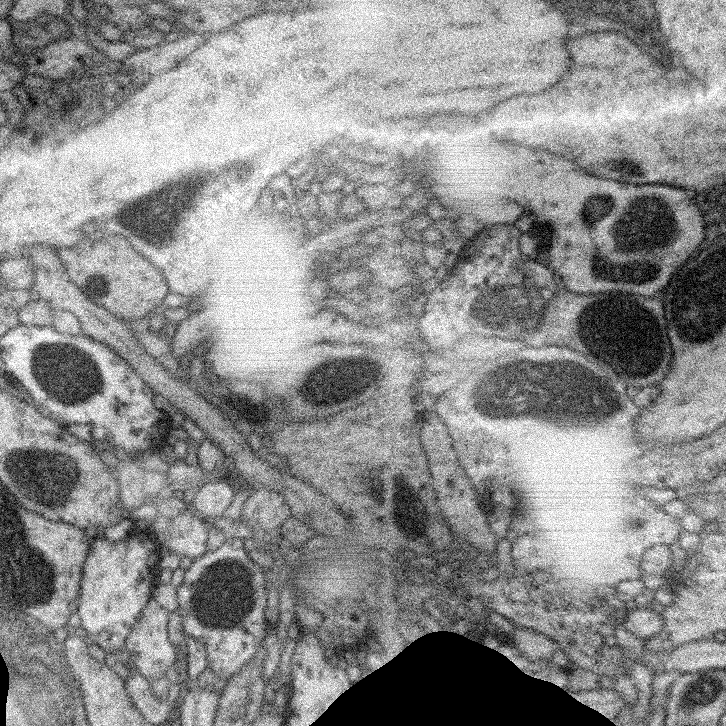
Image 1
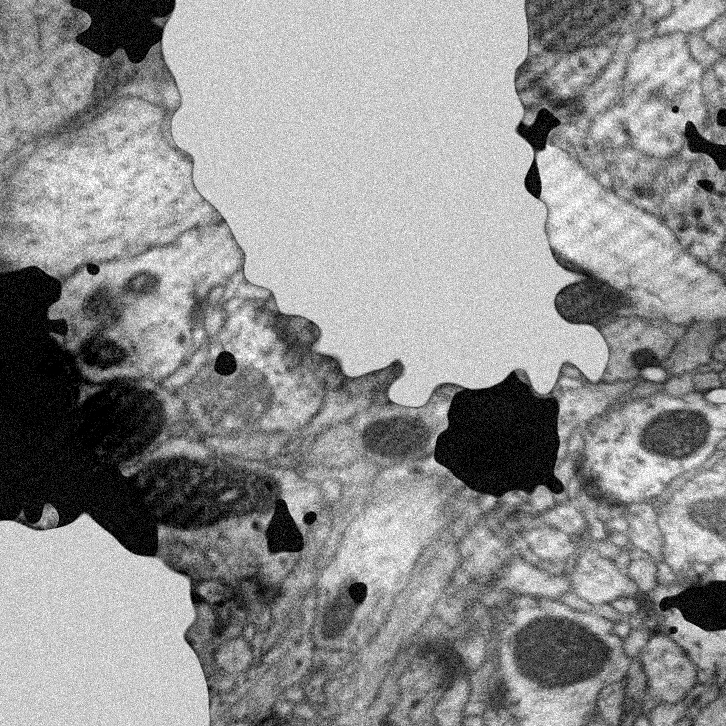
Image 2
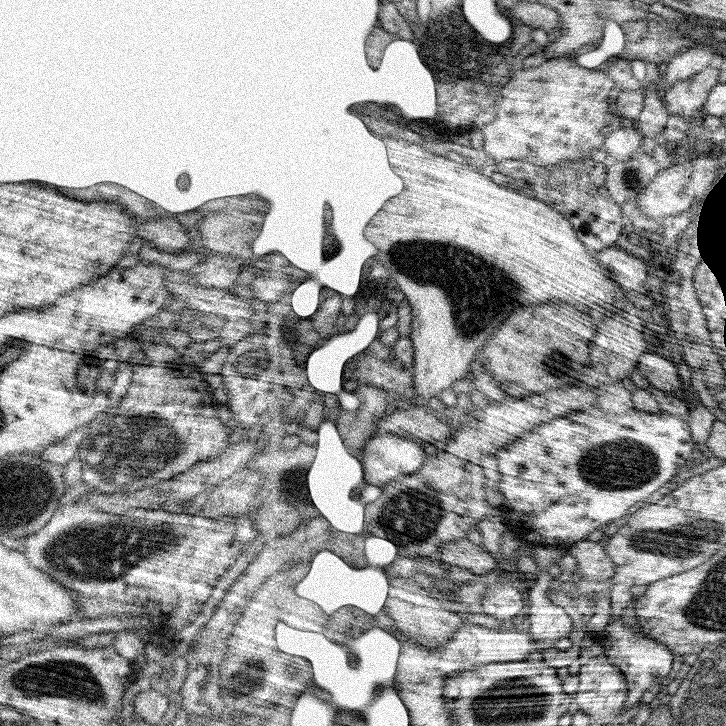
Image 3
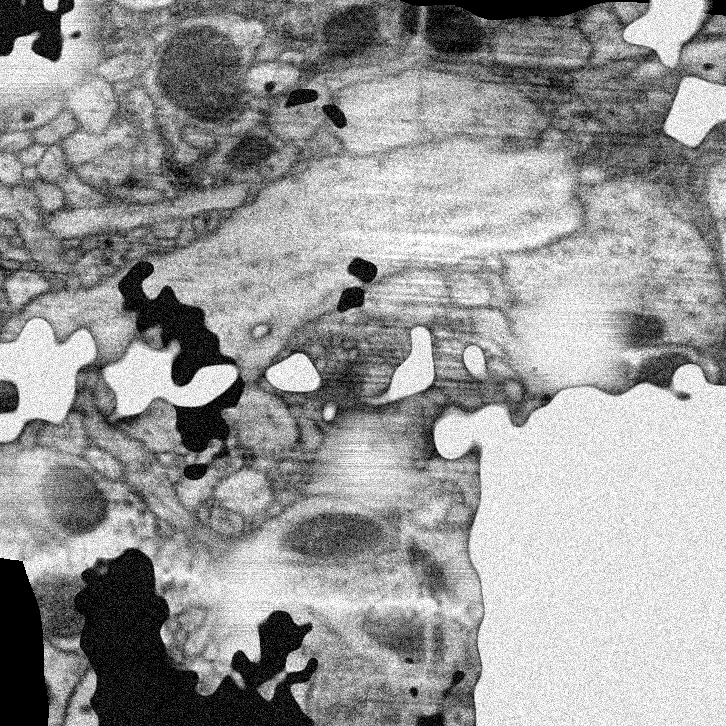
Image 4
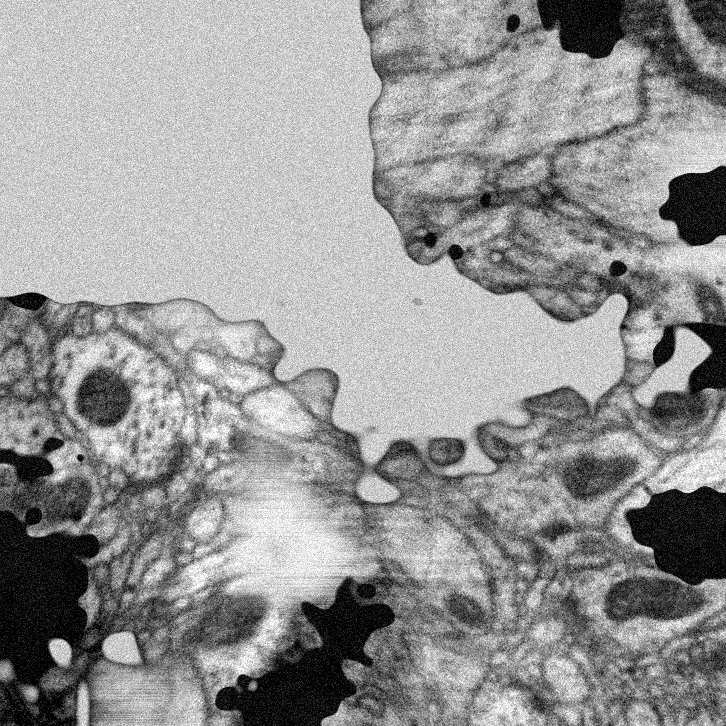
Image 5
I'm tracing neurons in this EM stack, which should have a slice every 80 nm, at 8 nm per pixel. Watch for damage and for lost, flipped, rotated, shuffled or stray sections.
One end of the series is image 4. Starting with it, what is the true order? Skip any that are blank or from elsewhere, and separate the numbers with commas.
4, 1, 2, 3, 5

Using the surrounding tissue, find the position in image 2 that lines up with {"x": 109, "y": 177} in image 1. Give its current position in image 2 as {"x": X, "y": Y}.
{"x": 631, "y": 269}

